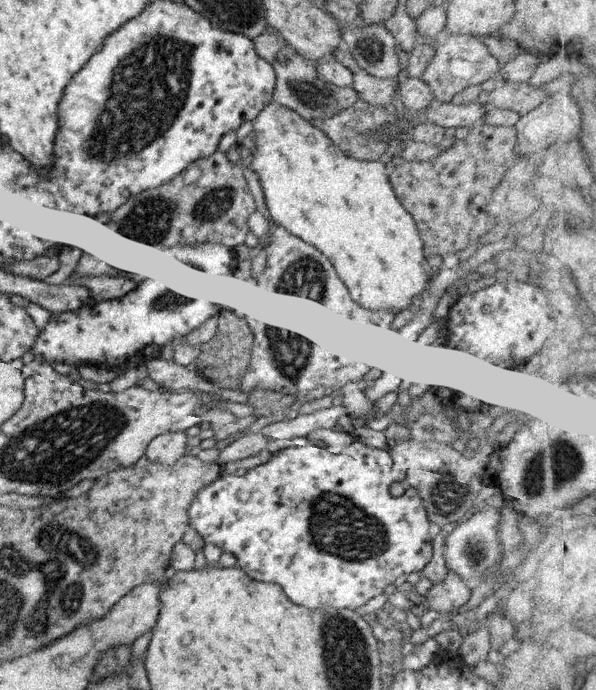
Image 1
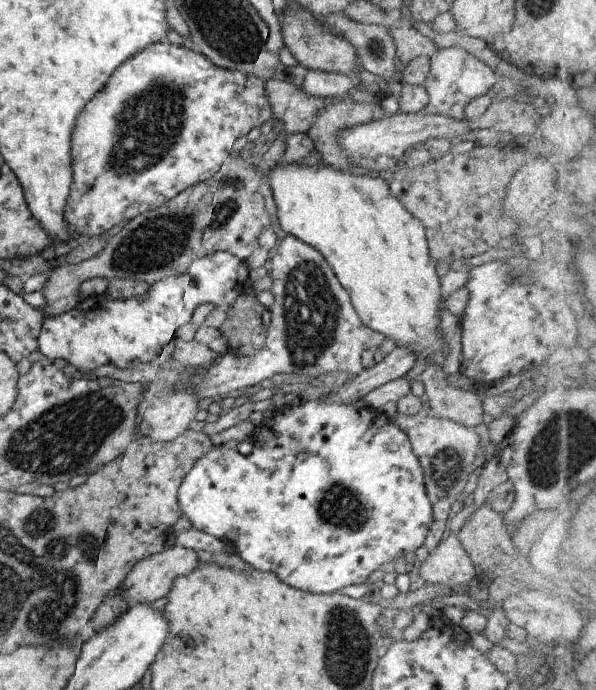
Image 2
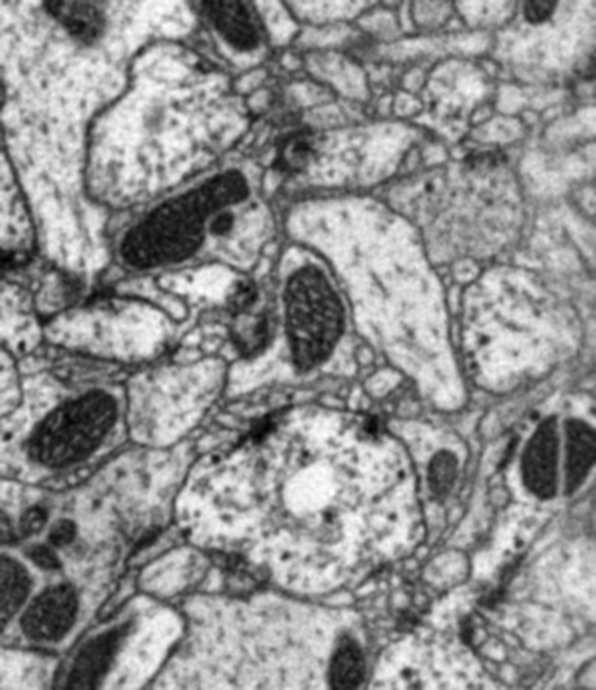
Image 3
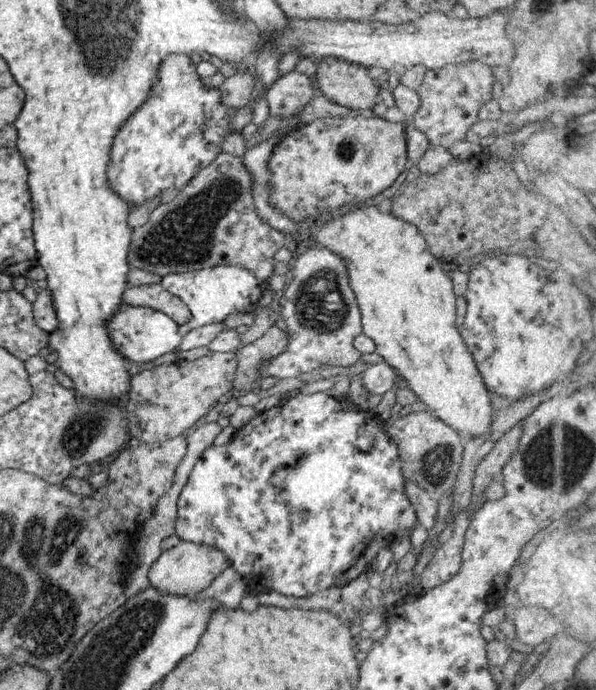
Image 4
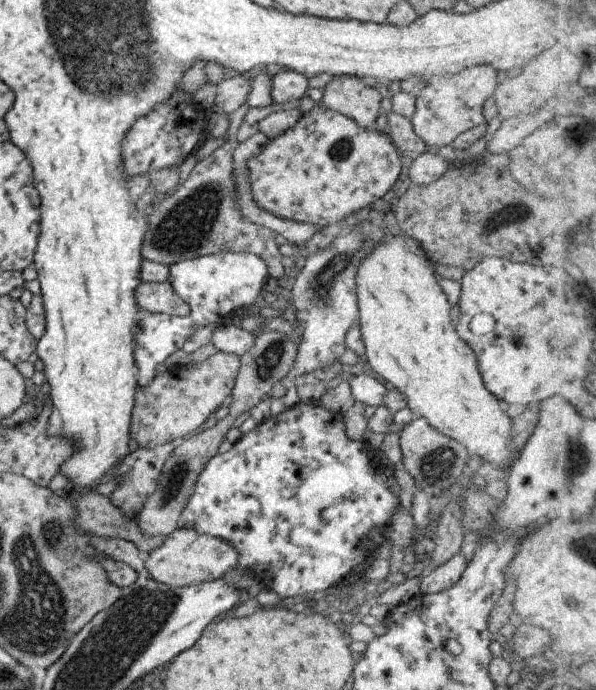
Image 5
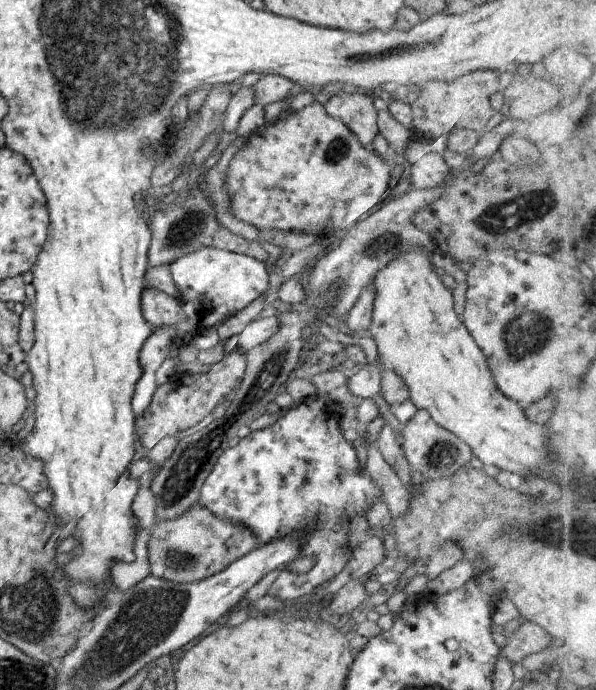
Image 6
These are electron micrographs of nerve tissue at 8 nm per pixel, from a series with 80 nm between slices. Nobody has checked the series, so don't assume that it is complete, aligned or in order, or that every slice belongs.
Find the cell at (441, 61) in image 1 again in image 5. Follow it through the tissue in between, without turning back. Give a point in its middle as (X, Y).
(445, 105)

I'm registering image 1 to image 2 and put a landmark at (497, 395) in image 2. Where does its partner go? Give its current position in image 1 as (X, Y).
(482, 418)

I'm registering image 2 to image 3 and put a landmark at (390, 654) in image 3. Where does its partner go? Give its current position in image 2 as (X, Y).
(392, 646)

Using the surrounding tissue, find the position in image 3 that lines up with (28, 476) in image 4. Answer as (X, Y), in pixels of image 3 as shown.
(17, 479)

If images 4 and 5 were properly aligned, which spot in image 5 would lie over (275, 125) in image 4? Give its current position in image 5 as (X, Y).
(275, 123)

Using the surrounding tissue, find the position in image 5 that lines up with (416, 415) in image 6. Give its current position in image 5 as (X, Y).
(410, 421)

